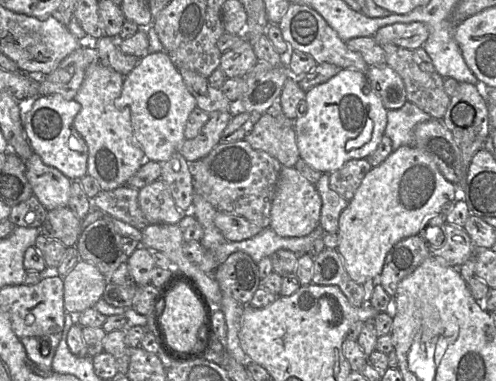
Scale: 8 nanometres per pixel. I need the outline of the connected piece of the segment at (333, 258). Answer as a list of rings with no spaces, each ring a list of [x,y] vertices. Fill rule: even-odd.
[[[325,247],[314,258],[312,283],[322,286],[337,286],[353,306],[364,305],[363,285],[351,279],[345,268],[343,257],[337,249]]]

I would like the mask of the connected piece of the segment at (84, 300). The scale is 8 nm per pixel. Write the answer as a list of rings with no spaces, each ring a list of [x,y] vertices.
[[[80,260],[64,277],[64,307],[77,316],[102,298],[107,278],[92,263]]]

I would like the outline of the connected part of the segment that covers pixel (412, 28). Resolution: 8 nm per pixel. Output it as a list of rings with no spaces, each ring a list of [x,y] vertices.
[[[396,23],[380,28],[373,37],[380,44],[393,44],[399,47],[416,50],[422,47],[429,36],[425,23]]]

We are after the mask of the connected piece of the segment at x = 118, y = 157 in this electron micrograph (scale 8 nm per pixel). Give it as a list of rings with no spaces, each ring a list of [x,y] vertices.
[[[100,61],[93,62],[87,68],[82,85],[74,98],[81,105],[81,110],[73,125],[89,150],[87,174],[98,182],[102,191],[127,185],[146,161],[146,155],[135,137],[130,108],[119,109],[115,105],[115,100],[121,95],[125,77]]]

